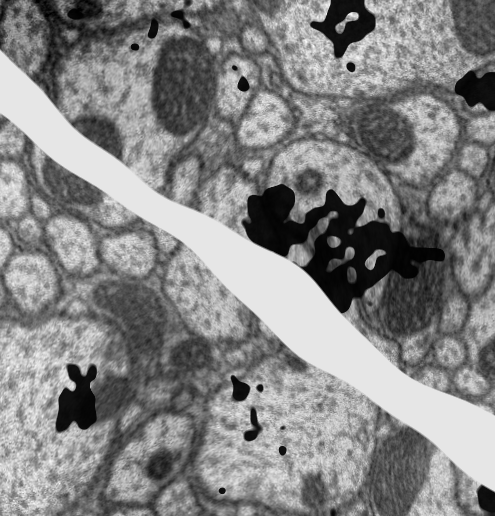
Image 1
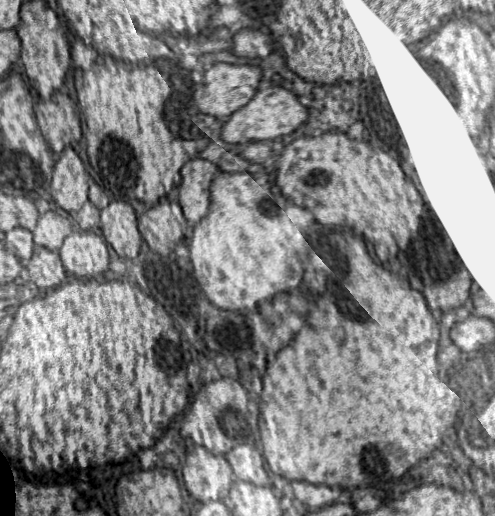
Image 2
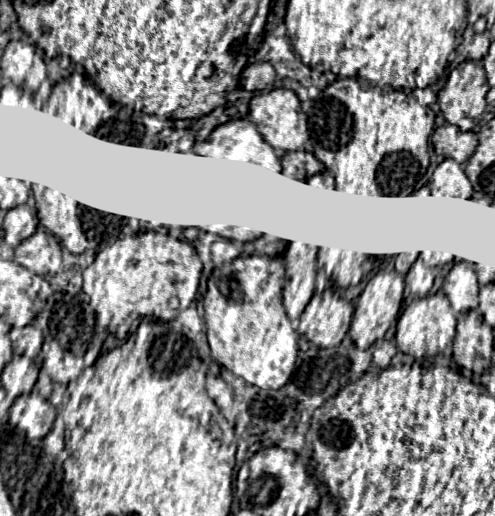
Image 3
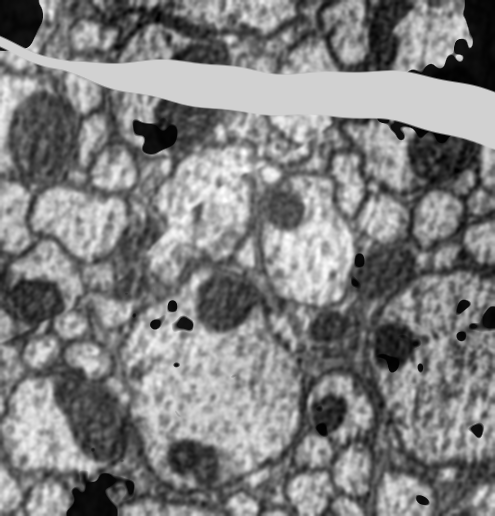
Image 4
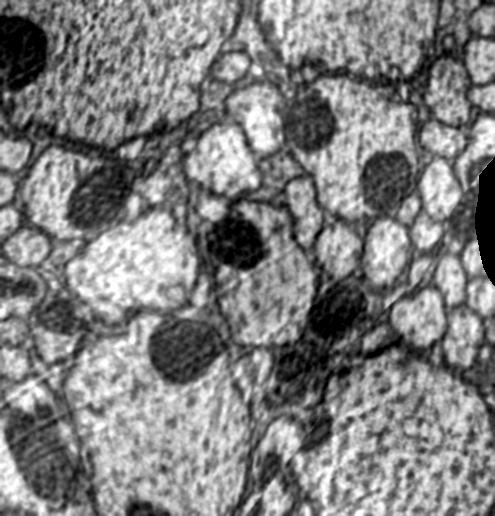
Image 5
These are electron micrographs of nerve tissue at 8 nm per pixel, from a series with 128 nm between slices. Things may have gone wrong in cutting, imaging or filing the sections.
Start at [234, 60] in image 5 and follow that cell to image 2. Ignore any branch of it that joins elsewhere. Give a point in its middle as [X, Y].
[253, 45]

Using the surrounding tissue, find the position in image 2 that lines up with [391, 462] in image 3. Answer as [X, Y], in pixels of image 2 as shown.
[117, 377]

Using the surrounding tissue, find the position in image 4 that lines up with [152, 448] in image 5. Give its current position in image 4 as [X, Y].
[196, 391]

